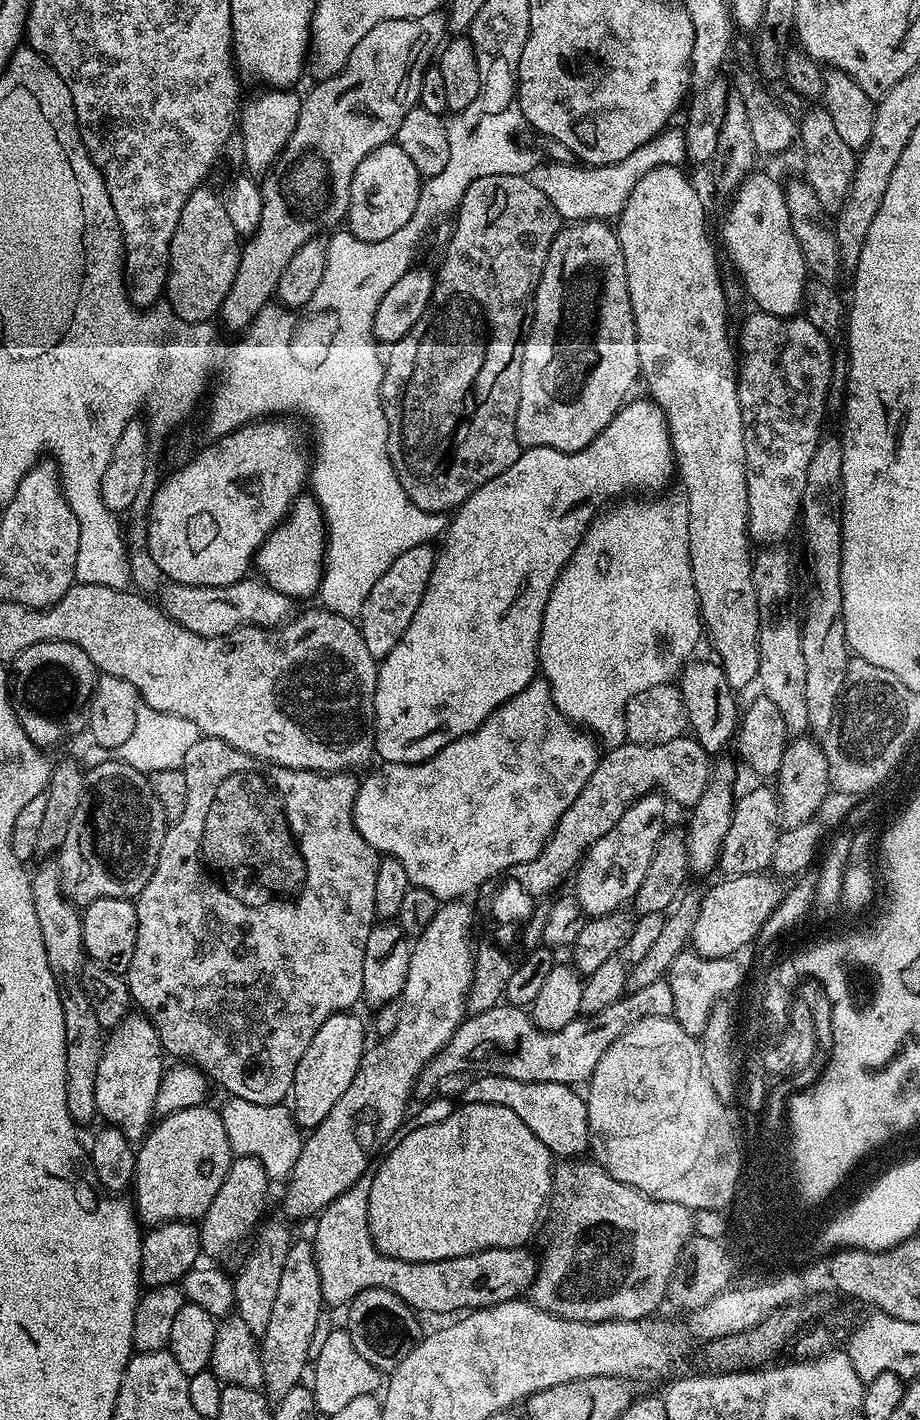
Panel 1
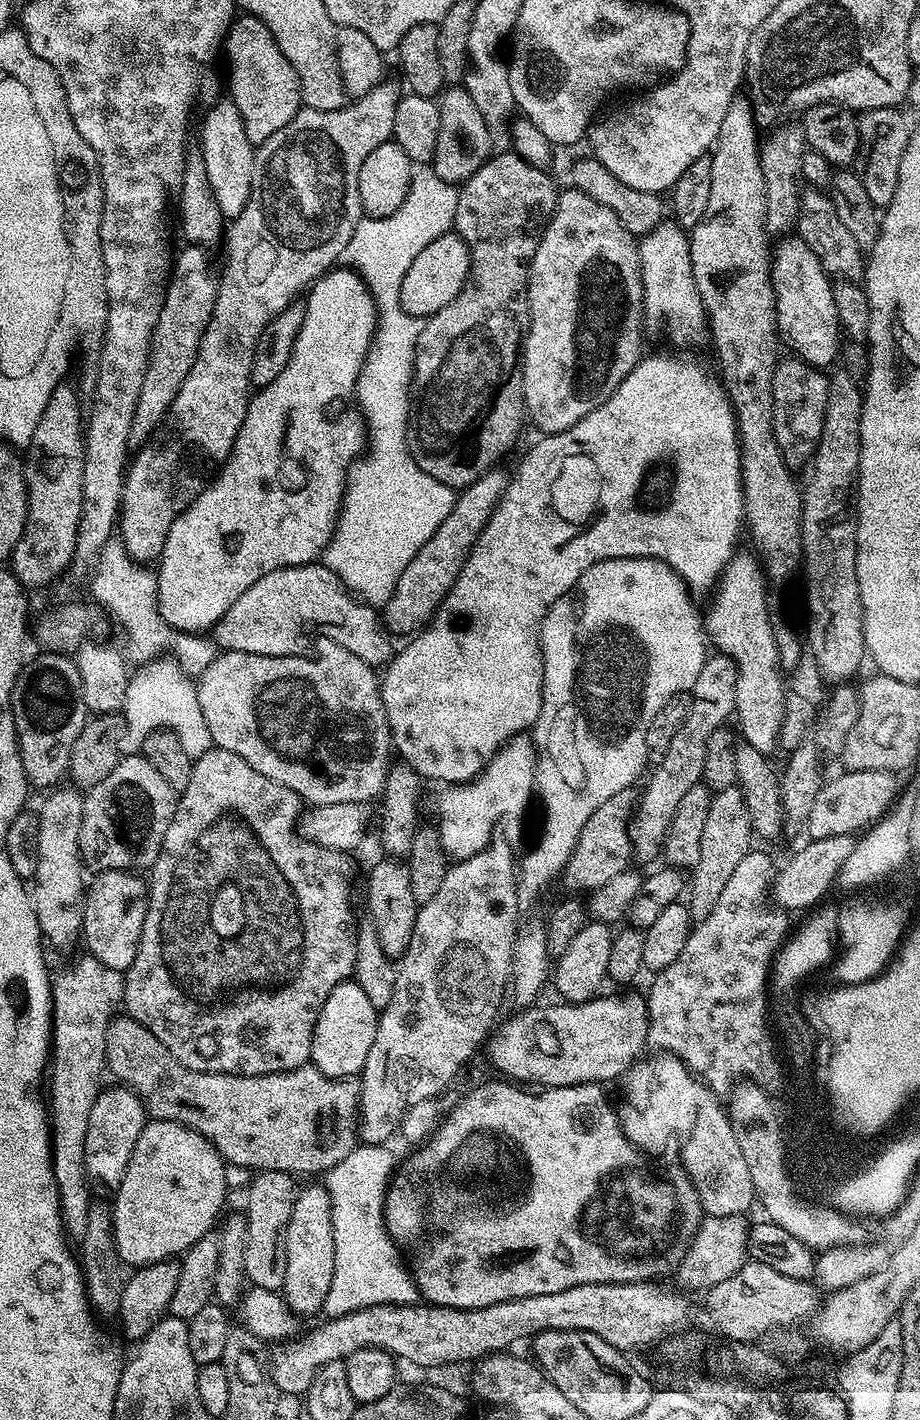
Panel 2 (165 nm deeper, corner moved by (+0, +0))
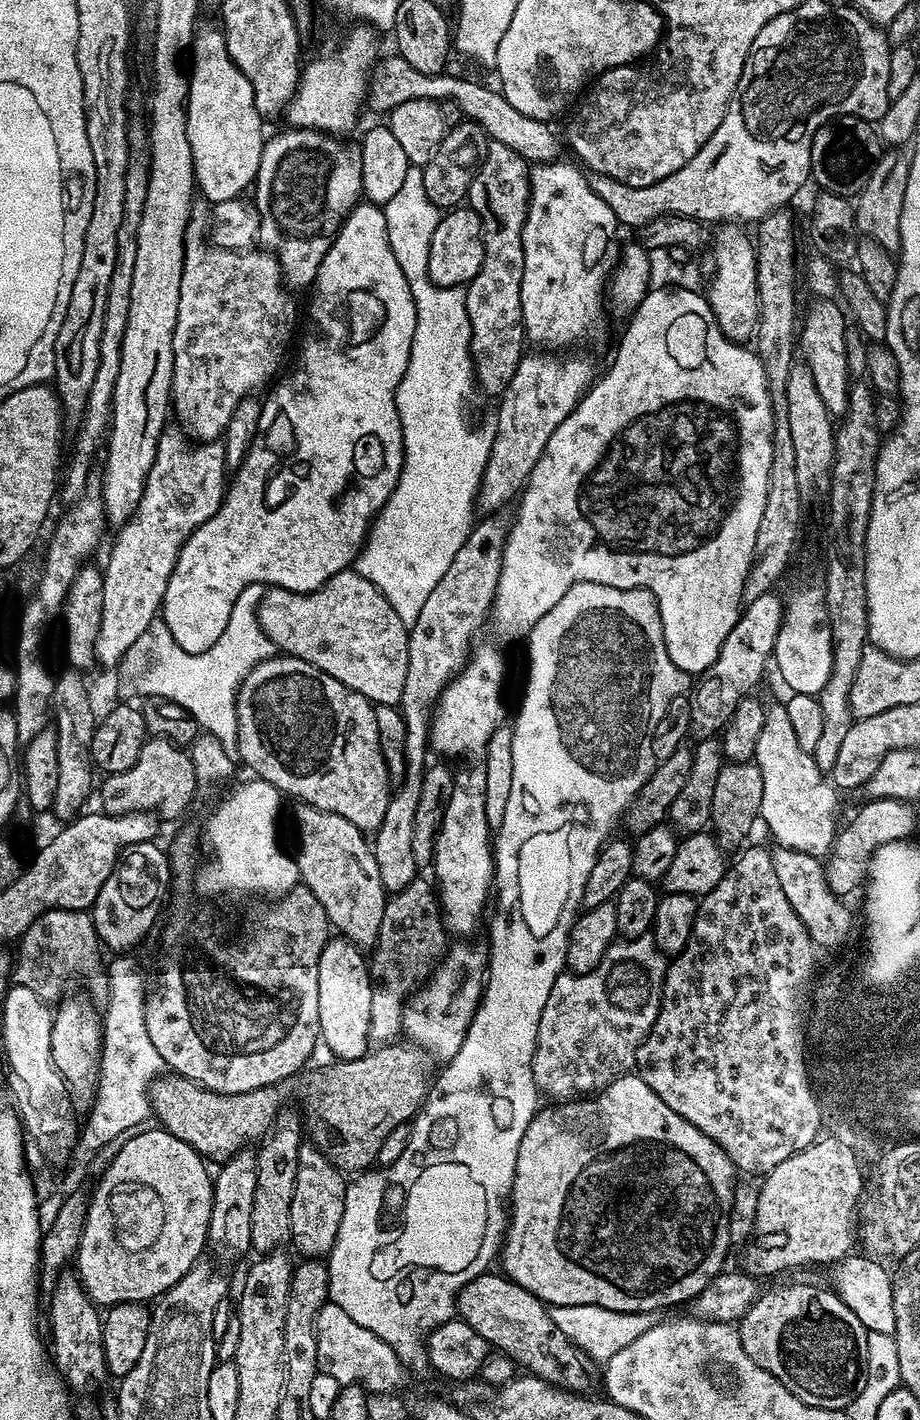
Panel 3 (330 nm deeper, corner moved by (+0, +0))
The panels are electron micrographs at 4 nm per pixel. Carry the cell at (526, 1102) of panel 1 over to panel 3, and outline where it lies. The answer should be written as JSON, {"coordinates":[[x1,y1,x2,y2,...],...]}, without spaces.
{"coordinates":[[639,1074,620,1076,611,1080,605,1088,599,1089,587,1098,567,1102,556,1102,553,1108,541,1107,522,1134,516,1158,516,1177,512,1182,510,1215,506,1220,506,1231,502,1237,503,1275,513,1280,522,1290,534,1294,545,1306,598,1306,620,1312,644,1312,668,1310,675,1304,687,1305,710,1283,717,1274,725,1271,724,1259,728,1256,730,1241,725,1209,720,1209,716,1188,708,1176,733,1175,732,1160,713,1140,706,1138,690,1122,686,1122]]}

